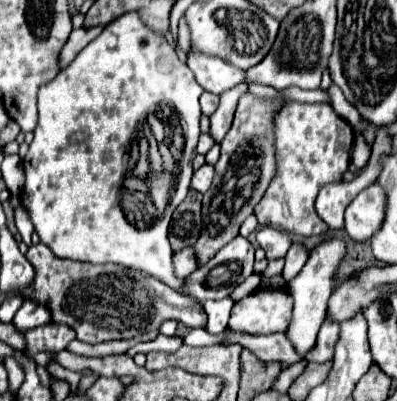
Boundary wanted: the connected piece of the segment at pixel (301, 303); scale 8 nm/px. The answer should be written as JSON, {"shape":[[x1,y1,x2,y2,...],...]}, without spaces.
{"shape":[[328,239,324,243,320,243,308,257,306,265,302,267,302,271,288,283,288,293,294,299,294,309,292,309,292,321,286,329,286,337,288,341,294,345,294,351,300,357,306,357,306,353,314,347,316,343,316,335,318,329,322,325,322,321,326,319,326,309,328,309,328,299,332,295,332,273,336,269,336,265,340,263,342,255,346,251,346,245,342,239]]}

